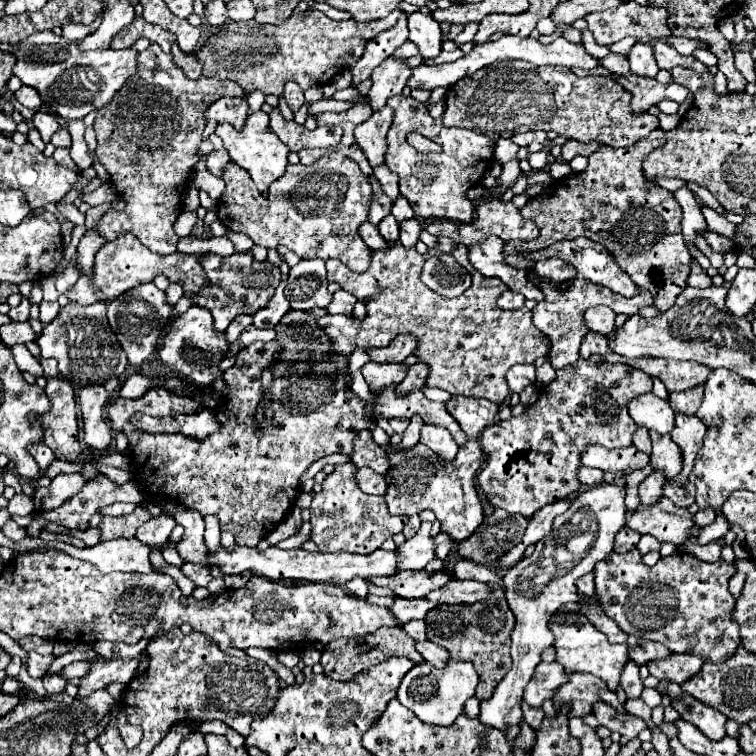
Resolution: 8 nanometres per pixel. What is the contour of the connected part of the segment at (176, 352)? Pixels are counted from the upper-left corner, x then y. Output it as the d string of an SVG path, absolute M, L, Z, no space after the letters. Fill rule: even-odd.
M194 304L194 306L190 306L188 312L174 318L172 330L166 334L166 338L158 350L158 356L164 362L164 366L168 366L170 370L184 376L188 382L202 386L202 388L212 386L216 380L220 380L224 376L224 372L220 370L220 362L224 360L224 356L228 352L226 332L216 332L212 328L212 324L214 324L212 314L206 308Z

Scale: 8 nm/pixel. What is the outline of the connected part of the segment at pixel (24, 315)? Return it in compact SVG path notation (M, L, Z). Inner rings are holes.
M22 298L22 302L8 312L8 316L12 320L28 320L28 310L30 310L30 300L28 298Z

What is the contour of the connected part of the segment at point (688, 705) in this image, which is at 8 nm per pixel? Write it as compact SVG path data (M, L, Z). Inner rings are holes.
M674 682L668 684L668 692L672 696L672 706L680 712L680 716L684 720L698 726L712 740L722 740L726 736L724 726L726 726L728 718L724 714L720 714L716 708L712 708L704 702L698 702L690 694L684 694L680 690L680 686Z

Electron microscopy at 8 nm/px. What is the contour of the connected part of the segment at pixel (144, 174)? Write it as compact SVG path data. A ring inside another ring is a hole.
M150 44L146 50L138 52L136 56L138 68L132 78L124 82L124 86L114 94L112 102L98 110L94 120L94 130L98 138L96 156L100 164L108 170L110 182L116 186L120 198L126 202L124 210L110 208L100 216L94 230L104 240L116 240L124 232L132 232L140 238L144 246L148 246L156 254L172 254L176 252L178 236L174 232L174 222L183 209L182 195L187 189L188 178L196 162L200 160L198 146L202 142L204 110L222 96L244 96L244 90L238 82L220 80L220 78L200 78L188 80L184 72L172 62L170 54L164 54L158 44Z

